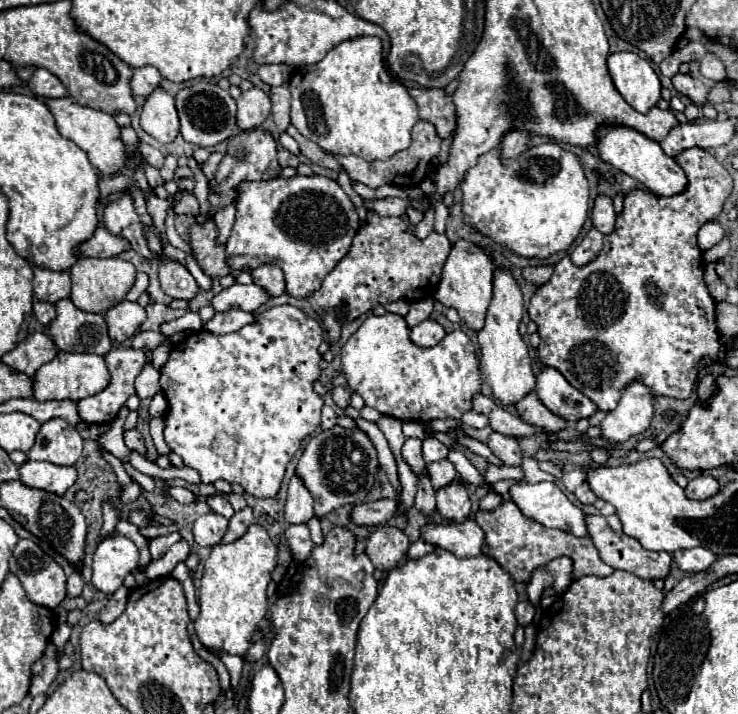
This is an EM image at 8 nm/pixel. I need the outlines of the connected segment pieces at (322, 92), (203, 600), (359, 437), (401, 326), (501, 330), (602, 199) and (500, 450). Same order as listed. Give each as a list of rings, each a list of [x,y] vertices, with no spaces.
[[[374,36],[352,38],[330,50],[318,64],[298,68],[290,80],[292,92],[292,124],[302,136],[316,142],[320,148],[334,154],[356,154],[368,162],[388,160],[410,146],[410,130],[418,122],[416,102],[410,98],[406,86],[392,80],[382,64],[382,42]]]
[[[252,524],[248,532],[232,544],[218,544],[212,548],[204,562],[204,576],[200,582],[200,614],[194,620],[194,630],[200,644],[214,654],[218,650],[244,656],[250,648],[250,638],[256,624],[268,612],[266,586],[272,580],[272,570],[276,566],[276,544],[270,540],[268,532]]]
[[[342,426],[322,430],[318,436],[314,436],[306,444],[300,462],[296,466],[296,476],[300,476],[300,480],[312,494],[316,516],[320,518],[332,512],[334,508],[362,502],[368,490],[374,486],[376,474],[378,474],[378,458],[370,438],[358,428],[346,430]]]
[[[386,312],[384,316],[370,314],[364,324],[348,338],[342,346],[342,372],[346,376],[348,388],[360,394],[366,406],[376,408],[380,414],[398,418],[402,422],[432,422],[438,418],[456,418],[472,408],[472,396],[480,392],[480,370],[476,352],[462,330],[454,330],[446,334],[436,346],[422,348],[410,340],[410,328],[404,322],[404,316]]]
[[[500,268],[494,274],[494,298],[488,306],[486,326],[478,332],[480,368],[490,384],[494,396],[504,404],[512,406],[520,402],[526,394],[534,392],[534,372],[532,360],[528,356],[528,348],[518,334],[518,324],[522,318],[522,292],[510,272],[502,272]]]
[[[598,196],[592,208],[592,222],[600,234],[610,234],[614,230],[616,214],[612,208],[612,200],[608,196]]]
[[[492,432],[488,436],[488,448],[498,456],[506,466],[520,466],[522,452],[518,446],[518,440],[512,436],[504,436],[500,432]]]

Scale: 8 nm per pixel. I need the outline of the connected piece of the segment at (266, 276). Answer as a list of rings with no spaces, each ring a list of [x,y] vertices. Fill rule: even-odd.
[[[262,264],[252,270],[252,278],[254,278],[254,284],[262,286],[270,296],[280,296],[286,290],[284,272],[278,266]]]

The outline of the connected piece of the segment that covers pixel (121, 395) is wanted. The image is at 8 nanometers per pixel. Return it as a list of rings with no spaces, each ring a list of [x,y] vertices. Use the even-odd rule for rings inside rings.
[[[114,346],[106,356],[104,356],[106,364],[108,364],[108,370],[112,374],[112,380],[110,384],[96,396],[88,396],[84,400],[78,402],[78,412],[82,416],[84,422],[90,422],[90,424],[108,424],[116,418],[118,410],[126,404],[128,396],[132,396],[136,390],[134,390],[134,378],[140,374],[140,370],[152,362],[152,352],[150,350],[134,350],[134,348],[122,348],[122,346]]]

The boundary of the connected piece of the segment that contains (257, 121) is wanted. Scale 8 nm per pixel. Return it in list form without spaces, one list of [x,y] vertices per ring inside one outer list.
[[[250,88],[242,92],[236,104],[238,104],[236,118],[240,130],[252,130],[260,126],[270,116],[270,108],[272,108],[270,96],[260,88]]]

